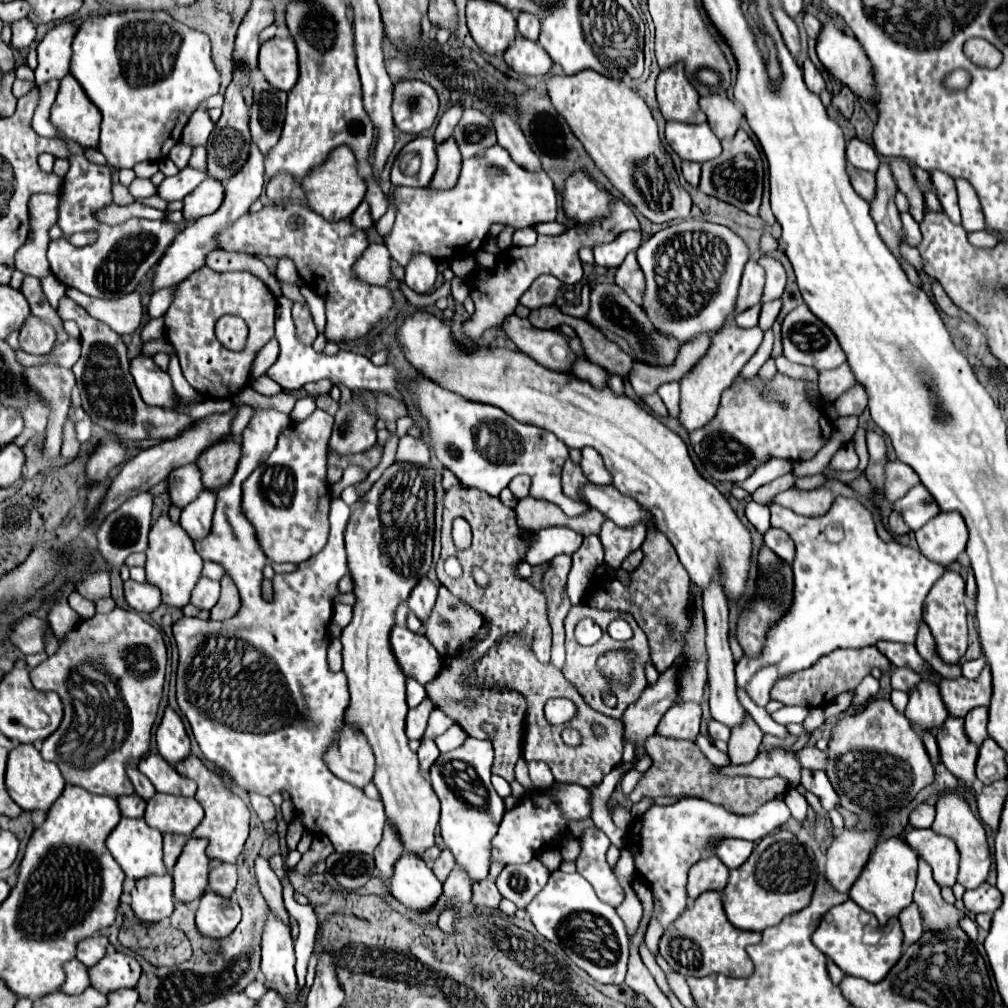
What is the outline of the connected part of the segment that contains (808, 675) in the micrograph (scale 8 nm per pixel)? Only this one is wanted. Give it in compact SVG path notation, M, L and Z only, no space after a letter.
M864 647L864 649L836 649L834 653L828 653L820 657L812 667L796 671L792 675L780 677L770 689L770 699L780 701L782 705L804 705L804 707L824 707L832 703L838 695L852 691L870 671L878 667L882 673L886 673L892 663L886 655L878 651L878 647Z

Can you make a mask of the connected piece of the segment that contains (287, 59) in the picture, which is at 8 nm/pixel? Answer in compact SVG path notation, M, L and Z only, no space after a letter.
M274 37L260 47L258 69L270 85L280 91L290 91L298 81L298 53L290 37Z

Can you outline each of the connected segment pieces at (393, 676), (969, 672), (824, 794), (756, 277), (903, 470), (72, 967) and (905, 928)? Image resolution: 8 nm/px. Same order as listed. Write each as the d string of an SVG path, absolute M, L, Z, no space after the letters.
M394 461L382 477L372 485L372 489L362 497L360 503L354 503L354 511L350 515L346 527L346 551L348 565L354 579L354 593L358 597L354 605L354 619L342 631L342 655L344 655L344 673L348 677L350 687L350 707L346 711L346 723L356 727L368 741L374 757L376 757L376 775L374 785L380 791L386 817L394 823L398 835L402 837L406 851L422 855L424 849L434 845L434 829L440 817L440 801L424 781L418 769L418 757L408 747L408 737L404 735L404 719L408 713L406 705L406 677L400 673L400 665L392 657L392 649L388 647L388 633L394 625L396 607L408 599L414 585L424 577L432 565L432 545L434 545L434 477L436 471L432 467Z
M982 657L974 659L974 661L966 661L966 663L962 663L962 675L966 679L976 679L984 667L986 667L986 661Z
M802 769L802 785L822 801L822 807L826 811L832 811L832 809L838 809L840 807L838 793L830 785L830 781L828 781L828 777L826 777L824 771Z
M750 259L744 267L740 295L738 295L738 303L736 303L736 313L742 313L744 309L760 303L762 291L764 291L764 281L766 281L764 269L760 269L760 265L754 259Z
M890 461L886 465L886 483L884 483L884 497L894 503L902 499L914 485L918 485L920 479L912 471L912 467L904 465L902 461Z
M78 959L68 961L64 965L64 971L66 971L66 983L62 985L64 993L68 993L68 995L82 993L90 985L90 981L88 981L88 969Z
M912 903L910 909L904 909L900 915L900 925L902 925L902 933L904 933L904 947L916 943L922 935L922 927L920 927L920 913L916 913L916 905Z

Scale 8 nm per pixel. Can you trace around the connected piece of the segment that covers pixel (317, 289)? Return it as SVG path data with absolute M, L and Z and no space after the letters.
M278 203L262 207L258 213L246 213L240 219L236 219L228 229L216 233L216 247L224 251L238 251L238 253L250 253L250 255L268 255L268 257L288 257L294 261L300 279L306 283L306 287L312 287L312 291L324 301L326 305L326 339L340 343L340 341L356 341L370 333L392 309L394 295L388 287L376 287L360 281L352 267L362 257L362 253L368 247L368 237L364 229L358 229L352 225L352 217L346 217L342 221L330 223L318 213L310 211L308 207L296 205L296 203Z

